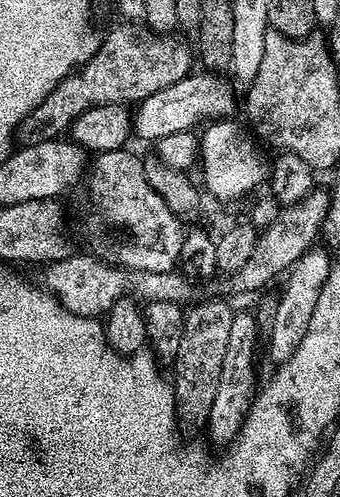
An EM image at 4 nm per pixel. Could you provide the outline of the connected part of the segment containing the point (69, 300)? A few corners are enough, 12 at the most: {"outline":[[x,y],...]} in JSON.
{"outline":[[92,254],[45,269],[64,308],[101,317],[119,299],[184,306],[194,294],[179,271],[134,271]]}

